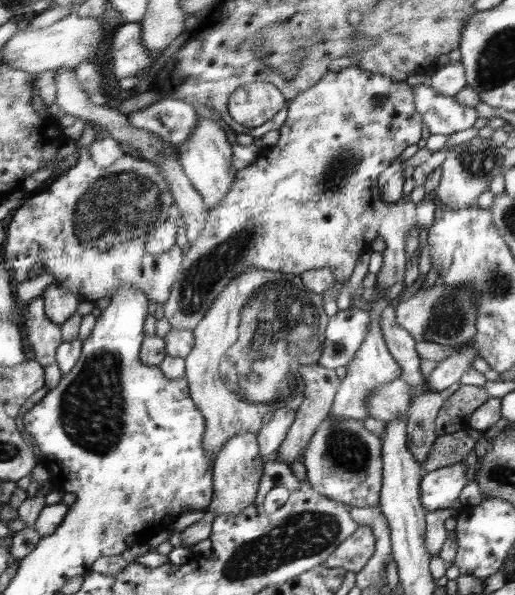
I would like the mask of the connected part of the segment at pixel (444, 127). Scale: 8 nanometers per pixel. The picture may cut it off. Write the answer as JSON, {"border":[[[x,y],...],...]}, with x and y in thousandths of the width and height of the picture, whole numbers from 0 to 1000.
{"border":[[[829,141],[804,145],[808,176],[835,227],[880,227],[920,213],[930,198],[922,180],[895,176],[883,163],[856,160]]]}

